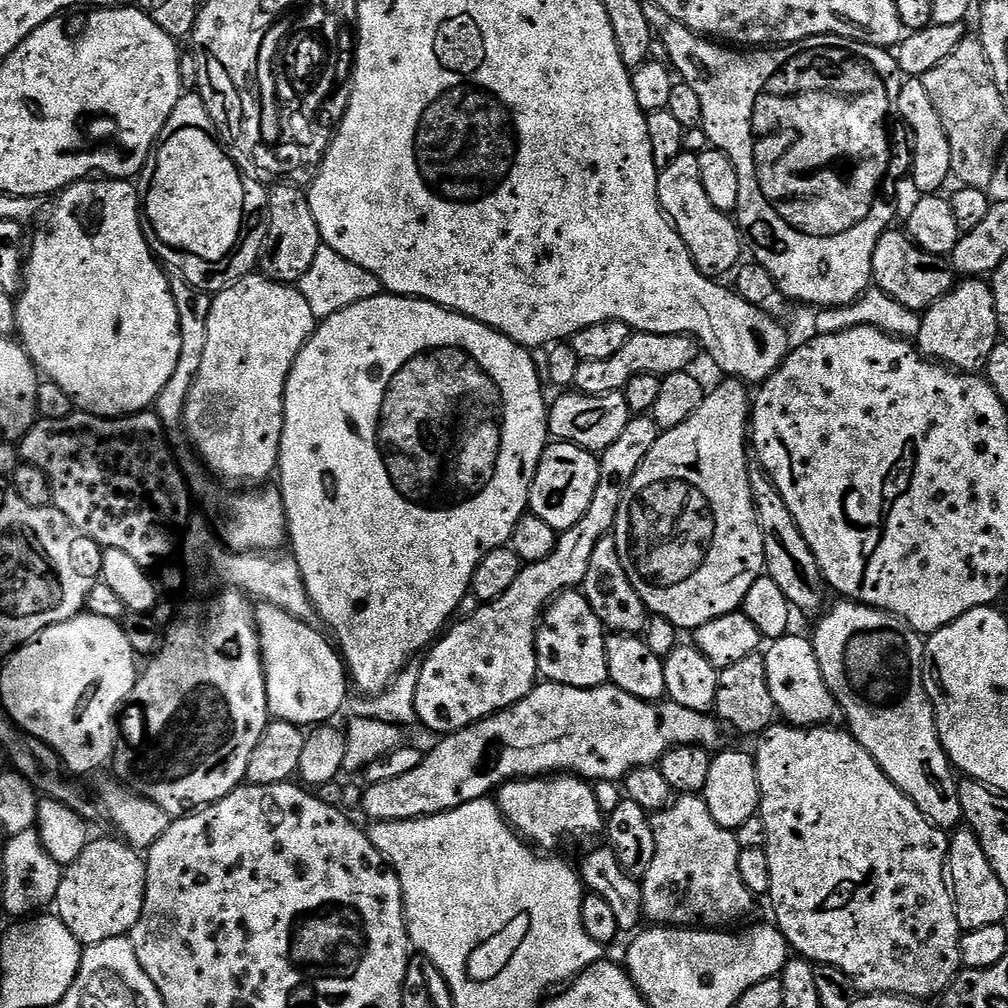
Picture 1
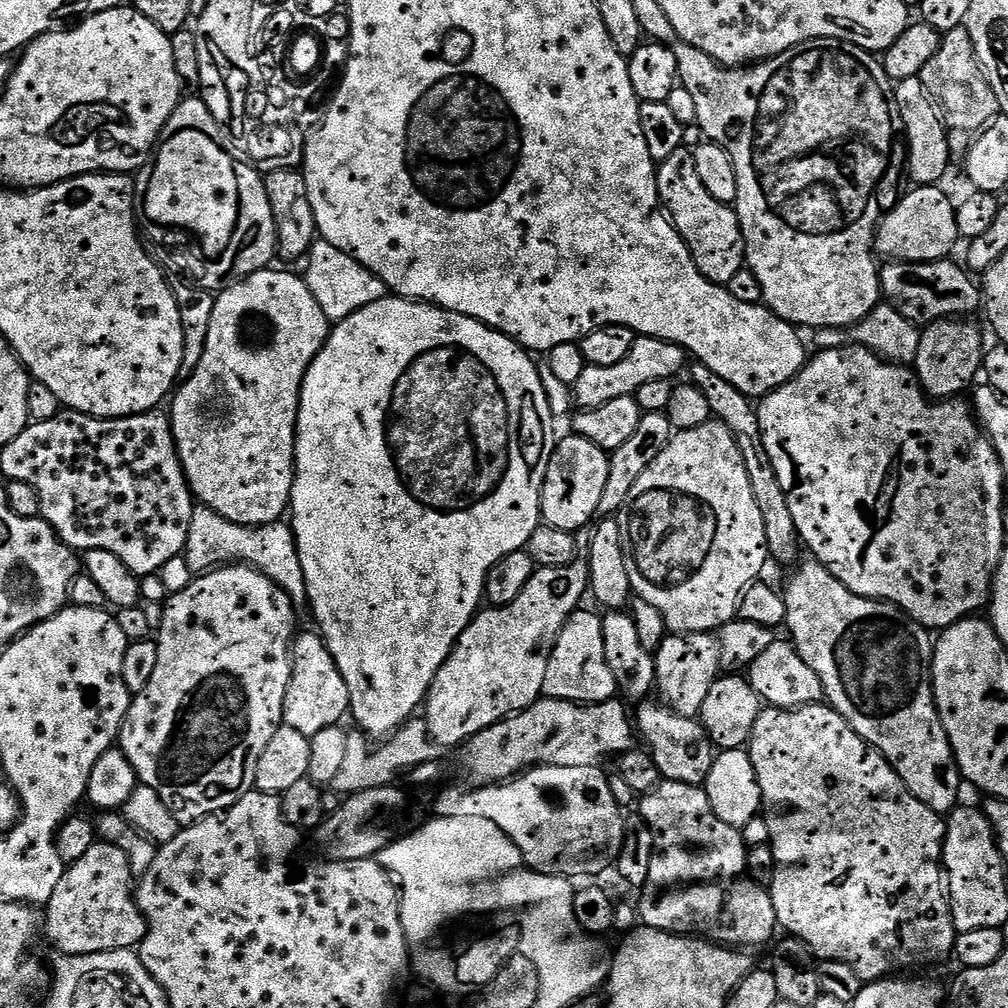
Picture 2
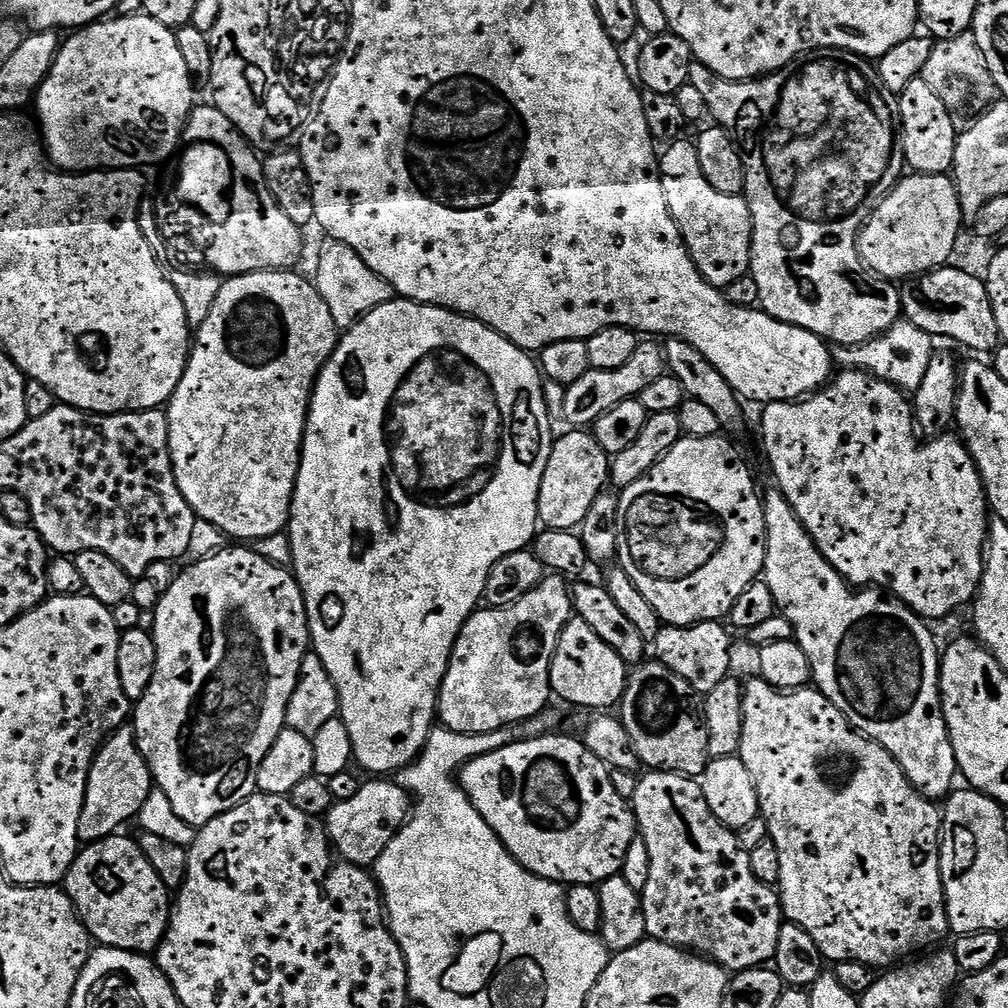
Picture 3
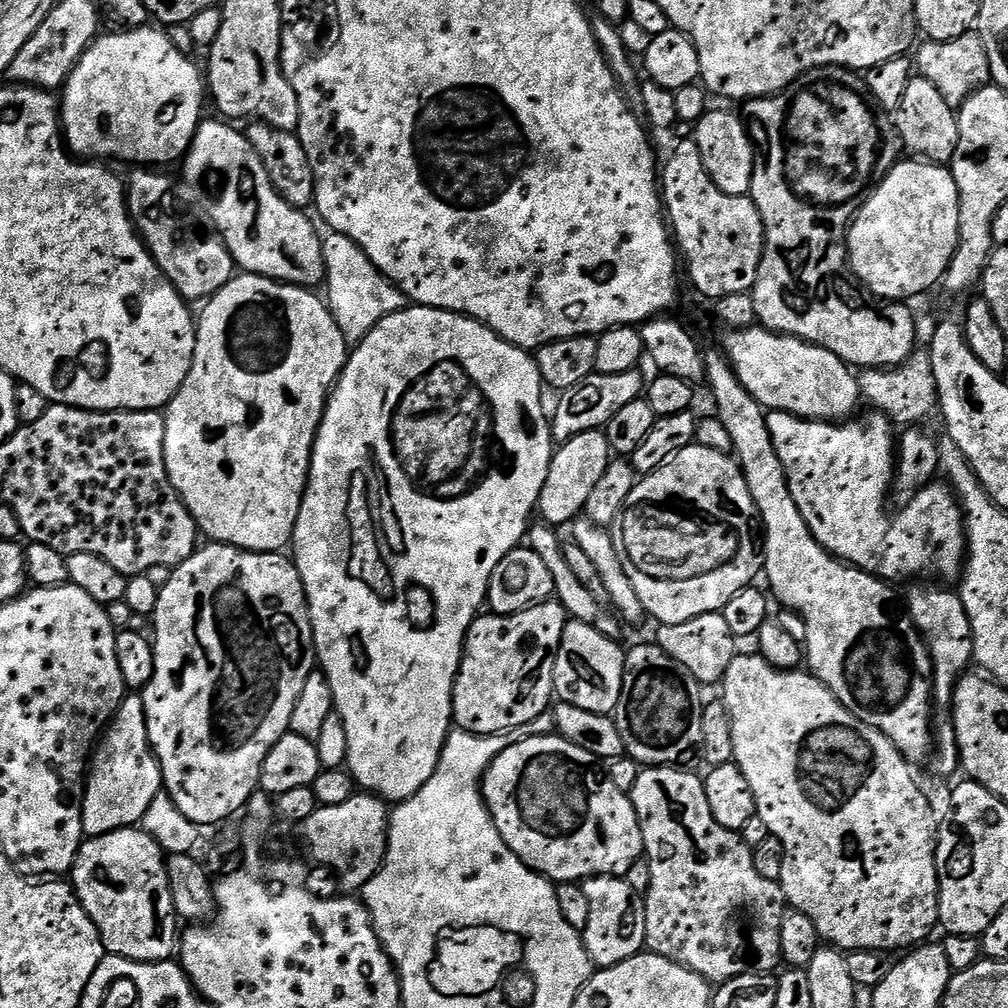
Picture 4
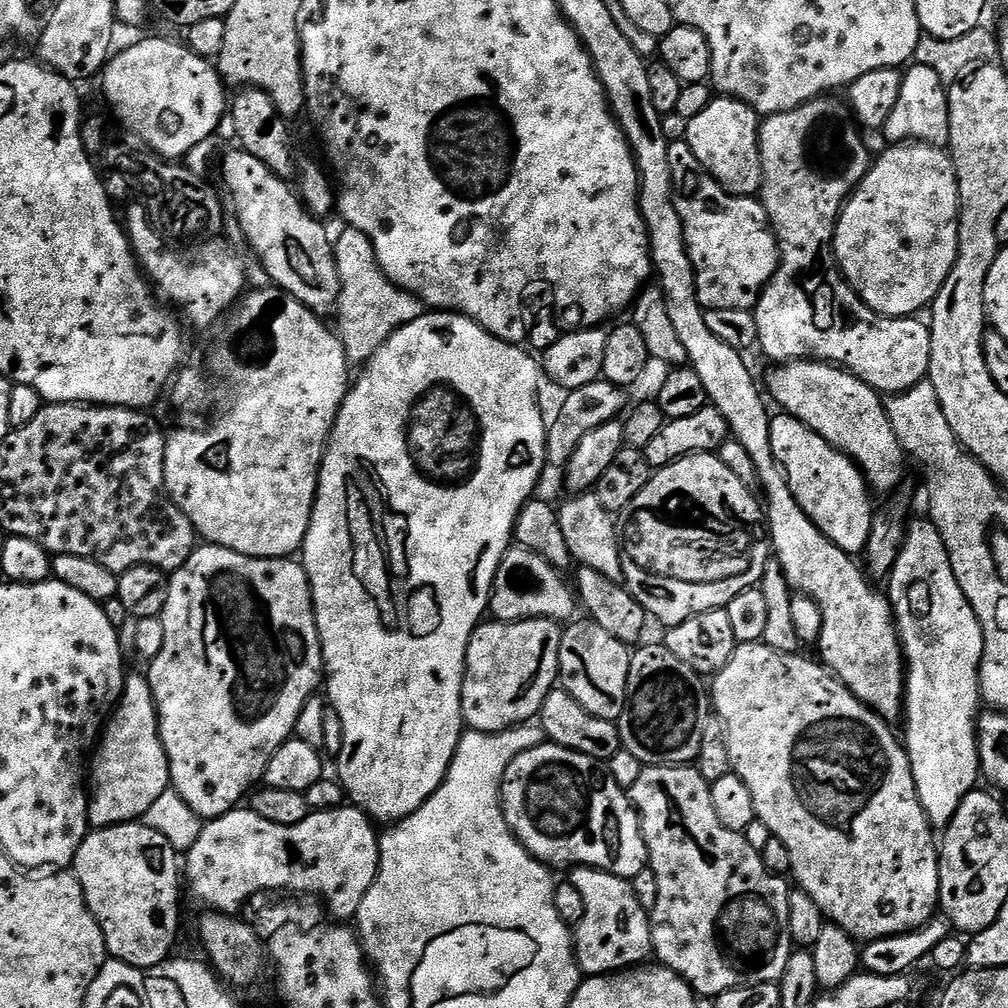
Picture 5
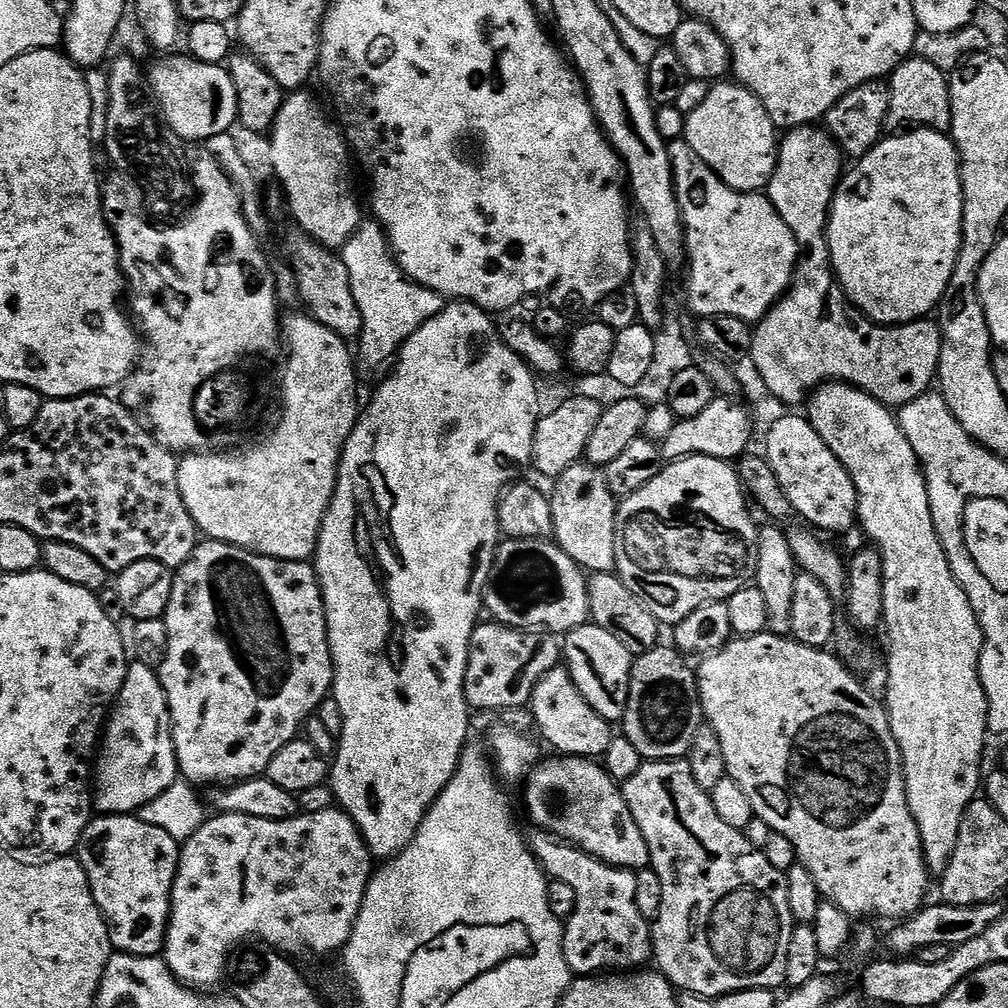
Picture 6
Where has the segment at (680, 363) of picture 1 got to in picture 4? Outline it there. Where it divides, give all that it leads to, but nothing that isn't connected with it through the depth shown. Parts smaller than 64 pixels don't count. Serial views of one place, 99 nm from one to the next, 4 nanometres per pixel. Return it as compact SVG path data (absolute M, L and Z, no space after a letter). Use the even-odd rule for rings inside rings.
M637 370L626 374L602 374L596 372L593 375L582 378L578 386L570 386L559 393L560 401L556 404L556 413L550 416L552 426L552 439L563 442L574 438L579 432L595 432L603 429L629 402L641 399L646 392L646 379L643 371Z

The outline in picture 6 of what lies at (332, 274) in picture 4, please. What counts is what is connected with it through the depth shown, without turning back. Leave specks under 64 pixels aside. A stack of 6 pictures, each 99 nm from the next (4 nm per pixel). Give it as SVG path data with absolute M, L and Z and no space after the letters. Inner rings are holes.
M374 218L361 219L358 230L343 246L342 259L346 274L350 274L350 290L362 314L362 330L358 337L358 368L361 373L372 372L391 361L400 347L430 318L444 310L445 297L408 279L396 262L384 228Z

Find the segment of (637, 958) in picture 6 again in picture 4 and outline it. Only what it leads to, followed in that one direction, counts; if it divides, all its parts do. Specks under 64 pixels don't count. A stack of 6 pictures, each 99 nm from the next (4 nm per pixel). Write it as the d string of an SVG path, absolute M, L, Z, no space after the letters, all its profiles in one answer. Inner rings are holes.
M594 876L583 881L586 898L590 898L590 922L583 932L588 956L597 969L609 968L626 958L645 951L646 914L641 893L628 885L627 879L618 876Z

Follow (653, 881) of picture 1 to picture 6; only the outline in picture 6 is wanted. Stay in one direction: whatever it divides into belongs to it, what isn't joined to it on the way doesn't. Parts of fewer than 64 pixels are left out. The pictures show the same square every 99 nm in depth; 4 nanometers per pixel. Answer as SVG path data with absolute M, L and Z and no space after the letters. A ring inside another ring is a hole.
M687 759L647 761L638 770L638 774L634 774L634 778L623 781L622 791L626 806L630 806L630 814L634 814L634 822L638 822L638 830L642 830L642 838L646 838L650 866L662 881L662 910L658 910L658 918L650 924L652 956L654 964L656 960L655 967L659 972L672 983L673 988L681 993L703 998L725 996L731 992L741 992L751 988L783 989L786 978L786 950L790 947L790 934L794 927L790 914L790 898L786 898L785 873L774 870L774 866L766 862L766 854L763 850L750 846L741 829L726 826L726 822L718 818L718 810L714 810L711 795L704 792L702 786L698 786L698 782L694 782L694 774L690 770Z

